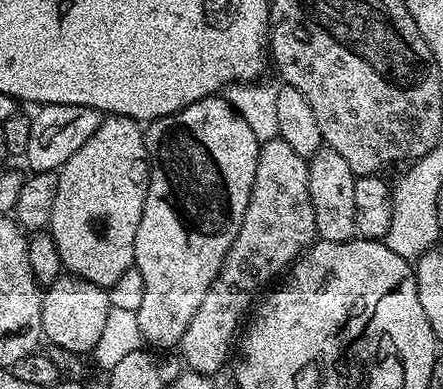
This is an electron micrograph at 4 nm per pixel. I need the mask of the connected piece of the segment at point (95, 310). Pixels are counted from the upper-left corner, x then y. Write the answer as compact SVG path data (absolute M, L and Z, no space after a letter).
M73 275L57 277L45 286L42 294L41 336L66 353L93 354L104 332L104 323L108 323L111 308L110 294L103 286Z

